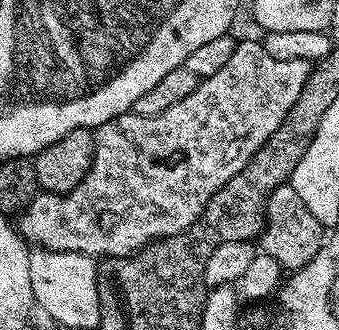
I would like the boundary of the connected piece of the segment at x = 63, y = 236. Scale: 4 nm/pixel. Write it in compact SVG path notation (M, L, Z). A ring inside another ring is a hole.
M239 41L234 47L232 56L228 56L228 64L224 64L224 68L220 68L220 72L212 72L212 76L201 79L198 86L192 92L188 92L188 96L184 96L184 100L172 104L172 108L147 118L133 112L121 114L108 120L103 126L97 127L93 131L94 159L89 172L84 176L84 180L80 180L80 184L76 184L76 188L72 188L72 192L67 194L39 192L27 204L26 209L17 215L16 229L18 233L26 239L31 247L42 247L66 253L84 253L105 260L108 258L127 258L129 254L144 249L149 242L157 242L159 238L171 238L184 232L202 215L208 200L212 200L212 196L216 196L216 192L220 188L224 188L224 184L228 184L228 180L232 180L232 176L239 174L252 160L252 156L256 156L256 152L260 152L260 148L272 136L272 132L276 132L276 128L280 128L280 124L284 124L288 112L292 110L292 104L298 99L308 80L311 69L311 63L304 60L272 60L272 56L268 56L268 52L262 47L261 41Z

